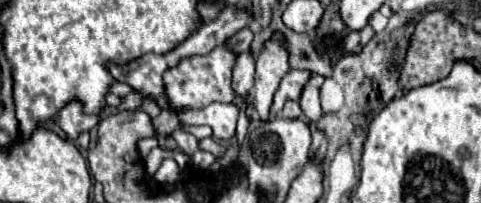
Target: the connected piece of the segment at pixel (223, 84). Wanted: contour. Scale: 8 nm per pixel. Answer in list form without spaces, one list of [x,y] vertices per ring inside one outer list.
[[[226,44],[220,48],[214,48],[206,56],[190,56],[188,60],[182,60],[176,68],[170,68],[164,74],[166,94],[172,100],[176,110],[182,108],[204,108],[210,102],[234,102],[234,92],[230,88],[230,76],[232,76],[232,64],[236,56],[228,52]]]

